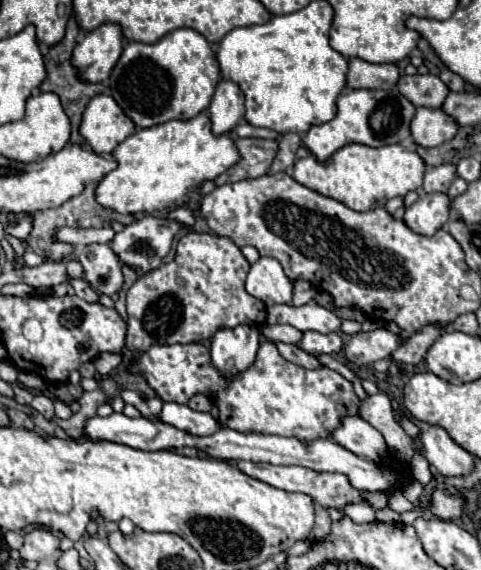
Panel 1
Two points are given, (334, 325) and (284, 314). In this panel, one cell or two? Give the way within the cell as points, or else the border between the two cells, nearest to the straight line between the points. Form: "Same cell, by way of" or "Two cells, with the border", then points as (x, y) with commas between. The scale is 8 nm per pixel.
Same cell, by way of (333, 318), (309, 325)

